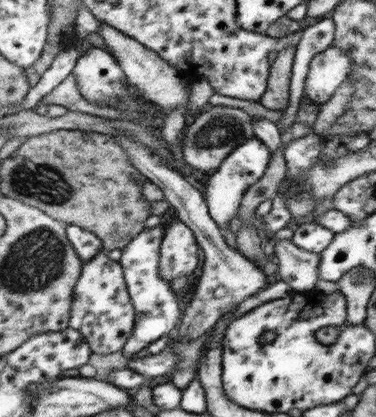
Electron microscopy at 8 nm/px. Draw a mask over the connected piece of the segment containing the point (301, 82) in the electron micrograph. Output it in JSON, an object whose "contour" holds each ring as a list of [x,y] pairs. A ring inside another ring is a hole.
{"contour":[[[329,17],[318,19],[314,25],[302,30],[302,35],[296,45],[290,87],[290,105],[285,109],[285,118],[275,123],[282,135],[287,127],[295,123],[295,115],[304,98],[306,75],[309,73],[313,56],[325,51],[335,38],[335,24]]]}

